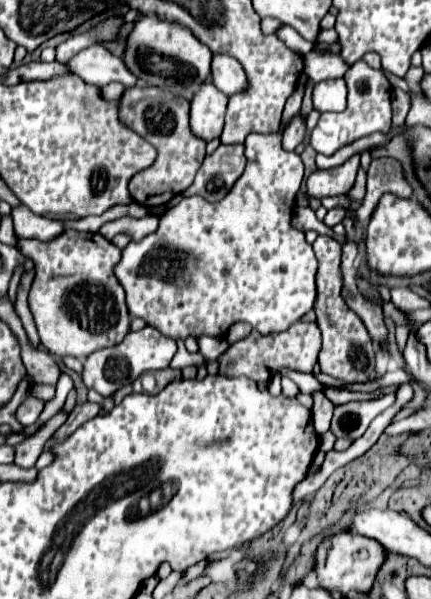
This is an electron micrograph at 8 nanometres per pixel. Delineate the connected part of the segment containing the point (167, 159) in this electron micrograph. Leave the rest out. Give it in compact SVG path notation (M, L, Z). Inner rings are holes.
M130 87L124 91L118 107L118 119L122 119L126 127L130 127L134 133L146 139L158 151L156 161L150 167L136 173L128 185L132 199L138 201L140 205L146 207L166 205L174 195L182 193L192 185L202 165L202 159L206 157L204 153L206 143L190 133L188 113L190 113L190 103L184 97L176 97L168 91L138 89L138 87Z

